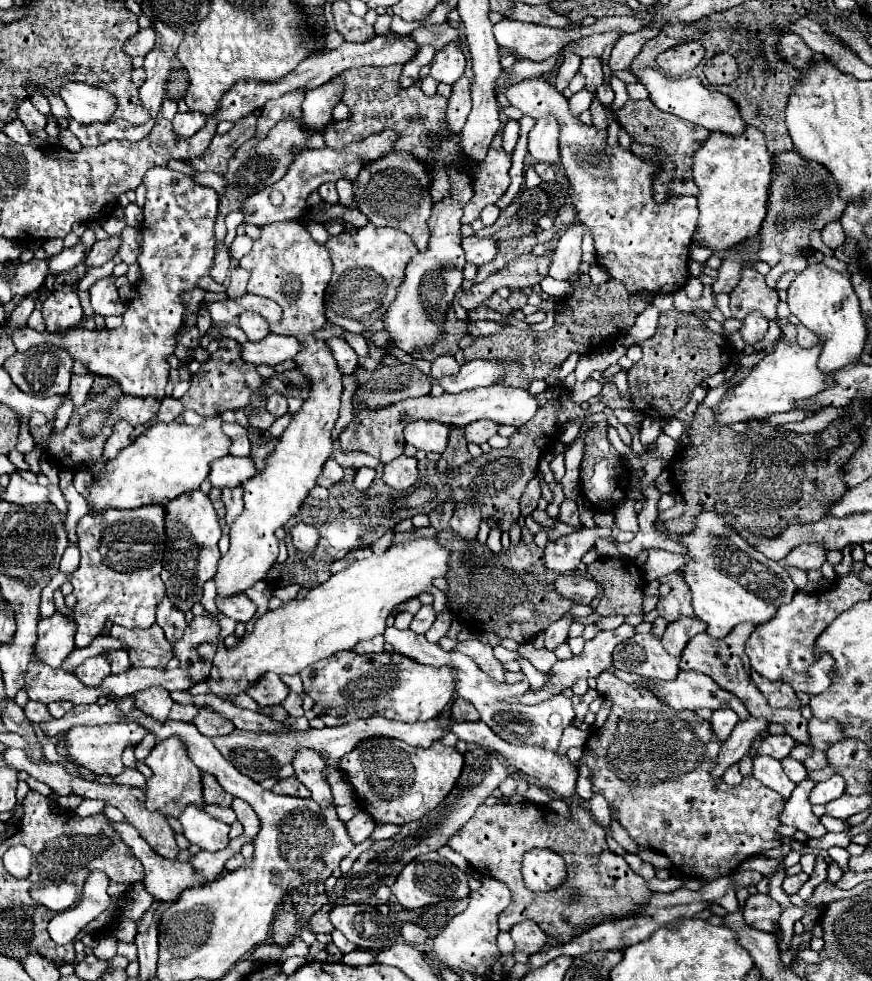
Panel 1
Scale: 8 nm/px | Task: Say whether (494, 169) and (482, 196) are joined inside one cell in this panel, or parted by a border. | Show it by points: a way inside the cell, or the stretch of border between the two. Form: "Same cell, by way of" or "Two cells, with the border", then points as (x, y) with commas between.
Same cell, by way of (483, 172)

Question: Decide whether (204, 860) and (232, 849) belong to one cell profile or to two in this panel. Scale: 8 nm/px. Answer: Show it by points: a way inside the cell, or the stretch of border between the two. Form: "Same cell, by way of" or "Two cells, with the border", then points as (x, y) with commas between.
Same cell, by way of (209, 857)

